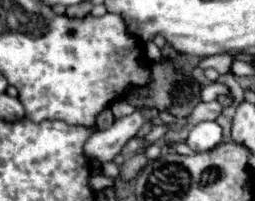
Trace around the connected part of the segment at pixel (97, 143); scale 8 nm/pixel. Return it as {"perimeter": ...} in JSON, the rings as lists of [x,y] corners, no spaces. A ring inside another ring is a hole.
{"perimeter":[[[132,112],[130,116],[118,118],[110,128],[106,130],[92,130],[84,144],[84,152],[88,160],[98,160],[98,162],[110,162],[122,146],[136,136],[136,132],[144,124],[144,116],[140,112]]]}

